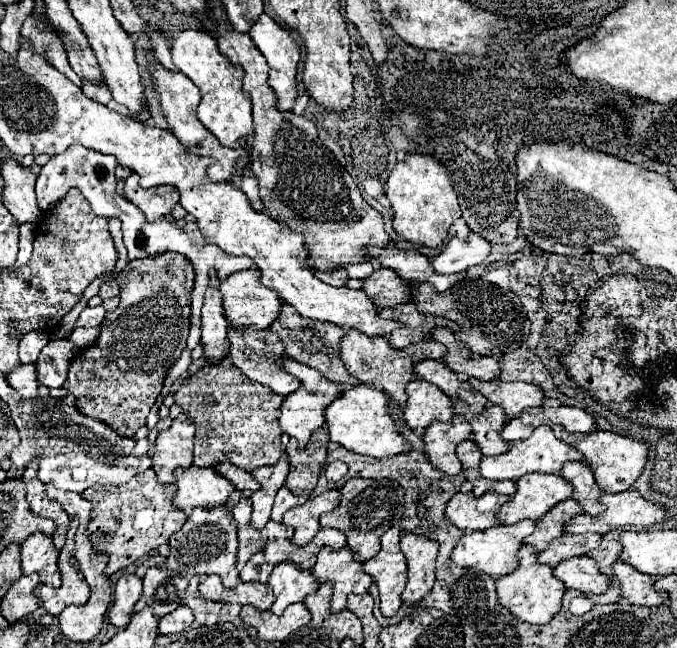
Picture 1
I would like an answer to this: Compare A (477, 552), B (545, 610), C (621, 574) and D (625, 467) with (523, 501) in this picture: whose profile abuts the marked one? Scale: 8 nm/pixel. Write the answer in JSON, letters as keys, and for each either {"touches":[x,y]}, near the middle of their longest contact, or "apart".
{"A":{"touches":[518,522]},"B":"apart","C":"apart","D":"apart"}

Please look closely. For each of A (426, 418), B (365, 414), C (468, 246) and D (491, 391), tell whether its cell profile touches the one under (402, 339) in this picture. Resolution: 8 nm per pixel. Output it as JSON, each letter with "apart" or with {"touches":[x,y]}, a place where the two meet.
{"A":"apart","B":"apart","C":"apart","D":"apart"}

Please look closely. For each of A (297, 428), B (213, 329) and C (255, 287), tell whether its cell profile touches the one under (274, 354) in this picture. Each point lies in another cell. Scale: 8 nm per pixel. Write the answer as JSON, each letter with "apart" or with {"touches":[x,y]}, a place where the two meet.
{"A":{"touches":[292,375]},"B":{"touches":[229,342]},"C":{"touches":[249,327]}}

